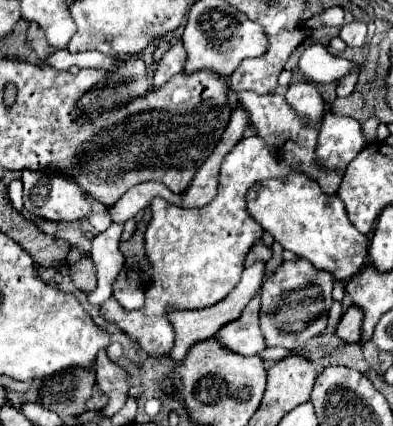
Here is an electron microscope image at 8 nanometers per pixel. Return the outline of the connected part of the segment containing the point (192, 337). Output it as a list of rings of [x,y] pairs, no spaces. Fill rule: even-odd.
[[[253,263],[251,267],[245,267],[245,269],[243,269],[243,277],[241,277],[241,281],[237,283],[237,287],[235,287],[225,299],[221,299],[219,303],[215,303],[213,307],[193,309],[193,311],[185,311],[185,309],[181,309],[181,307],[169,307],[167,315],[169,315],[169,321],[171,321],[173,331],[175,331],[175,343],[173,343],[171,351],[169,351],[169,357],[171,357],[173,361],[181,361],[193,343],[213,337],[225,323],[237,319],[237,317],[241,315],[241,311],[245,309],[245,305],[247,305],[247,303],[257,295],[257,291],[261,289],[261,283],[263,283],[263,267],[265,267],[263,263]]]

